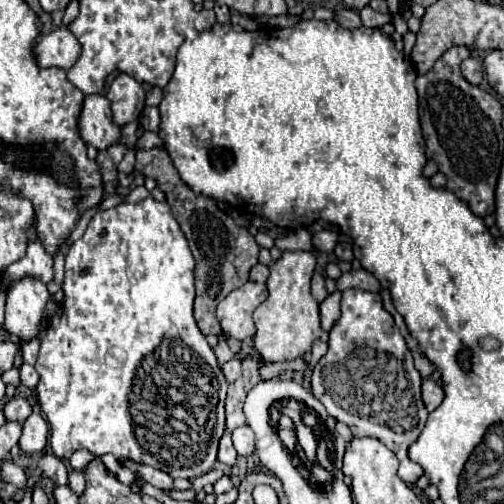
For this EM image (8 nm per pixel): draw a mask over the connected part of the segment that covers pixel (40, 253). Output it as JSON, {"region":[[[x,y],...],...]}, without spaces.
{"region":[[[34,241],[28,245],[28,253],[12,263],[6,269],[6,289],[10,289],[10,285],[22,277],[34,277],[40,279],[42,283],[50,283],[54,279],[54,269],[52,269],[54,259],[44,251],[40,241]]]}

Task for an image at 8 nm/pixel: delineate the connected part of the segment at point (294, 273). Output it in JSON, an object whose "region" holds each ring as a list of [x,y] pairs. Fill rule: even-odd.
{"region":[[[284,251],[282,257],[270,265],[270,277],[266,281],[270,295],[254,311],[254,347],[266,363],[302,357],[312,349],[314,339],[328,339],[328,333],[320,329],[318,303],[310,295],[310,279],[314,269],[316,257],[310,251]]]}

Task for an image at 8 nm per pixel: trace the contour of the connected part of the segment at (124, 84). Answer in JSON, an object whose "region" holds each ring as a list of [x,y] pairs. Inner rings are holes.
{"region":[[[118,73],[112,81],[106,97],[112,101],[112,121],[116,125],[124,127],[126,123],[132,123],[140,117],[140,113],[144,109],[146,93],[134,77],[130,77],[126,73]]]}

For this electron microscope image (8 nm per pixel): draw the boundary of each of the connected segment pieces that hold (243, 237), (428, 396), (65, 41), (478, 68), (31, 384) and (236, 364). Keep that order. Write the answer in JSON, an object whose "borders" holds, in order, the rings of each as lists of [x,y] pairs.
{"borders":[[[[156,147],[150,151],[138,151],[136,153],[136,169],[142,175],[152,175],[158,183],[160,189],[166,191],[168,195],[168,205],[172,205],[172,213],[188,239],[188,245],[192,249],[196,269],[196,301],[194,301],[194,319],[198,323],[198,329],[204,335],[220,335],[220,323],[214,315],[216,305],[236,287],[244,285],[248,281],[248,273],[252,265],[258,263],[258,243],[254,237],[244,229],[234,223],[234,219],[226,213],[220,211],[216,201],[212,197],[204,197],[198,193],[192,193],[192,189],[180,179],[170,155]]],[[[432,379],[422,381],[422,401],[428,411],[434,411],[444,399],[444,391],[440,385],[436,385]]],[[[60,27],[48,35],[42,35],[34,49],[40,67],[60,67],[64,71],[68,71],[78,61],[80,53],[82,47],[68,27]]],[[[474,57],[462,61],[462,75],[466,77],[468,83],[472,83],[472,85],[480,85],[482,75],[484,75],[484,73],[482,73],[482,63],[476,61]]],[[[24,363],[22,367],[20,367],[20,379],[22,379],[22,385],[26,385],[28,389],[34,389],[36,385],[38,385],[38,373],[36,373],[36,369],[32,367],[32,365],[28,365],[28,363]]],[[[230,359],[228,363],[222,365],[222,371],[224,371],[224,377],[228,383],[236,381],[240,375],[242,375],[242,369],[240,369],[240,361],[238,359]]]]}

